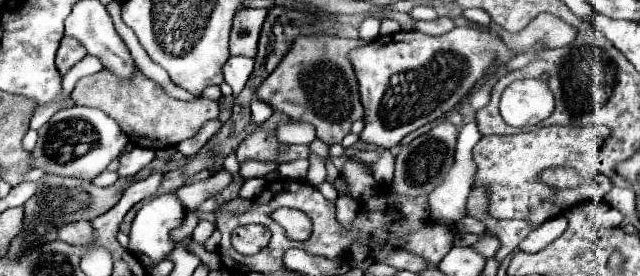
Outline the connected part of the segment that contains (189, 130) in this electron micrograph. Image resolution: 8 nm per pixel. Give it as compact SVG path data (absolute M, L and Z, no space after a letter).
M140 69L134 71L134 79L118 79L112 71L100 71L88 77L82 77L74 91L72 99L76 105L86 105L104 111L118 121L122 131L128 135L132 145L148 149L166 149L194 137L206 121L218 117L218 103L198 97L196 101L176 101L172 99L158 83L148 79Z

